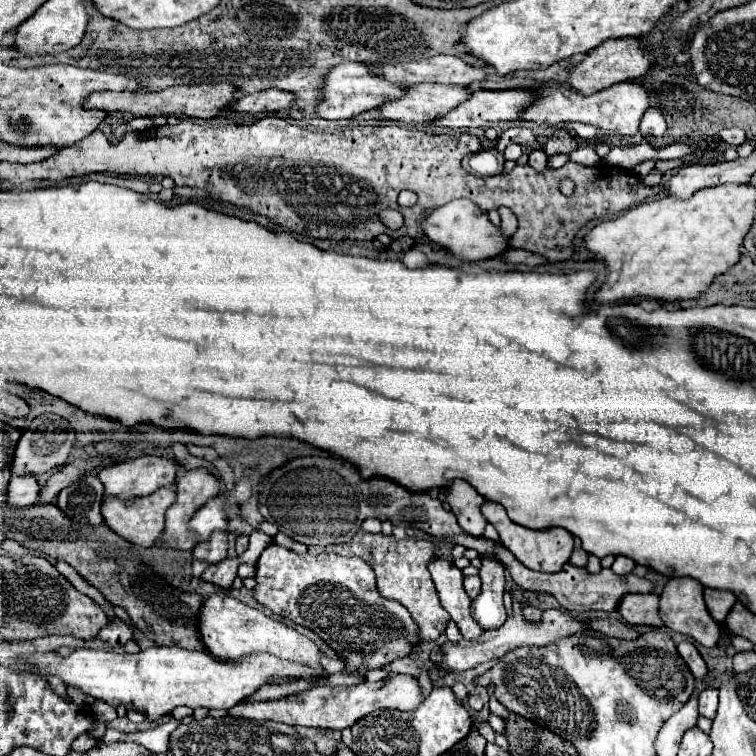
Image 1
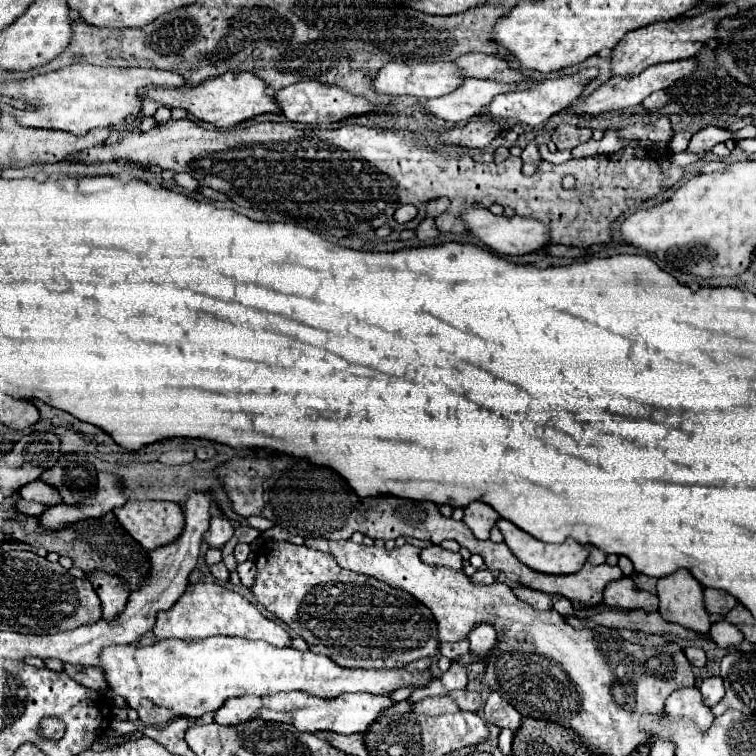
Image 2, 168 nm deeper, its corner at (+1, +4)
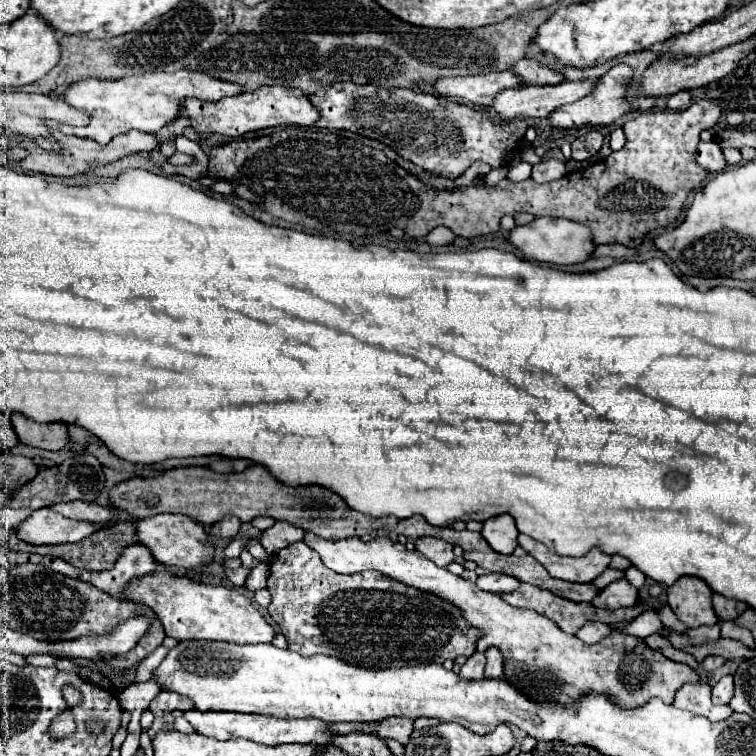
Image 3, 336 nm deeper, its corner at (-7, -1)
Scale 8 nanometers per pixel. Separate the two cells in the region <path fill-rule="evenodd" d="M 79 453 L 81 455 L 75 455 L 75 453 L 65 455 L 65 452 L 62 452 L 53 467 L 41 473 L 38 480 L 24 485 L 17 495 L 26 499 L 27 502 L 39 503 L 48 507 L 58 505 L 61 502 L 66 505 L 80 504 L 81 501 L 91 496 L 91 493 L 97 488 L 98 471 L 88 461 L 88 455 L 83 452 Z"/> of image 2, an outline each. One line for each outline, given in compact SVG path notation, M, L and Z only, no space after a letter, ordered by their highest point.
M62 452L55 465L38 477L42 483L57 489L66 505L80 504L97 488L98 471L88 461L88 455L79 453L81 455Z
M39 480L24 485L17 495L22 499L26 499L27 502L39 503L48 507L62 502L61 494L58 493L57 489Z

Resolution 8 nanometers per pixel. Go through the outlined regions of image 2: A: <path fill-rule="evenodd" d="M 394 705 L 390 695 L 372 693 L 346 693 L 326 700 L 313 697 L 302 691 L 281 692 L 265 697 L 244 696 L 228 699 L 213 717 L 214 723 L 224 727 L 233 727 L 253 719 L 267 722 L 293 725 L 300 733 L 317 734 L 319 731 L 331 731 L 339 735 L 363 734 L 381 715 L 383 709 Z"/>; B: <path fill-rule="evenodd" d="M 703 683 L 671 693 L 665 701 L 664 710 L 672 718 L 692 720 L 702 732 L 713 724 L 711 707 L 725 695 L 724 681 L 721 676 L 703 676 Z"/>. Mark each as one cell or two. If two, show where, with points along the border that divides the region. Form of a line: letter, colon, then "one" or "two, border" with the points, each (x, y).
A: one
B: two, border (698, 684), (702, 701), (710, 707)

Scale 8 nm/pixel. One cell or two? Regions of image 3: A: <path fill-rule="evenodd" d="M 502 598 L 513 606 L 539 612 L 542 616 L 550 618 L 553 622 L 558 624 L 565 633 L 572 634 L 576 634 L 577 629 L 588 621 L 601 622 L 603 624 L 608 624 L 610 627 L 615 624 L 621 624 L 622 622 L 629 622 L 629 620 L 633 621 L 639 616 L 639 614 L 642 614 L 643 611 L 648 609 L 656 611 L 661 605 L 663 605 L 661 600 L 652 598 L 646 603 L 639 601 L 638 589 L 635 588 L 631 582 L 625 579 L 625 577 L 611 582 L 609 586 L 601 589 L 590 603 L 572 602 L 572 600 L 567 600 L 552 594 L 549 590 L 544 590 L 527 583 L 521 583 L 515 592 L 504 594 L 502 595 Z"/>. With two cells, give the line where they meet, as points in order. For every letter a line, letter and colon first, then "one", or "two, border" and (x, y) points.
A: two, border (638, 600), (632, 605), (613, 609), (589, 603)

